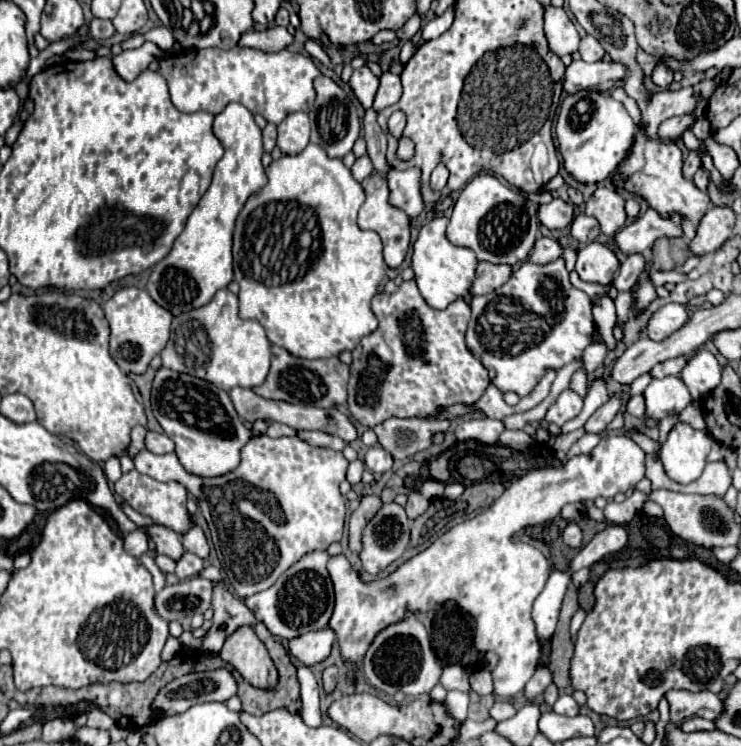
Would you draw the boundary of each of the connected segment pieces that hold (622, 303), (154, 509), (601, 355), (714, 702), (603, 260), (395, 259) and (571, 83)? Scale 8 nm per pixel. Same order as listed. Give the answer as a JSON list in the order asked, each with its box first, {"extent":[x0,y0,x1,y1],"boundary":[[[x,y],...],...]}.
[{"extent":[615,284,636,323],"boundary":[[[634,284],[629,291],[623,291],[623,293],[619,293],[619,295],[617,295],[617,299],[615,299],[615,307],[617,307],[617,319],[619,319],[621,323],[625,323],[625,321],[627,321],[627,317],[629,317],[631,291],[635,288],[636,284]]]},{"extent":[115,471,195,535],"boundary":[[[129,471],[129,473],[123,473],[121,479],[115,483],[115,491],[117,495],[121,495],[135,511],[139,511],[141,515],[147,515],[153,519],[153,523],[157,525],[163,525],[171,531],[175,531],[177,535],[183,535],[187,533],[187,529],[191,529],[191,525],[195,525],[187,513],[187,507],[185,507],[185,499],[187,499],[187,491],[181,483],[175,483],[175,481],[169,481],[169,483],[161,483],[161,481],[155,481],[153,477],[147,477],[147,475],[141,475],[139,471]]]},{"extent":[582,341,607,375],"boundary":[[[601,341],[601,343],[597,343],[597,345],[589,345],[587,349],[585,349],[582,355],[582,368],[587,371],[587,375],[589,375],[589,373],[593,373],[595,369],[603,364],[606,355],[607,349],[605,349],[605,343],[603,343],[603,341]]]},{"extent":[667,691,723,725],"boundary":[[[669,691],[667,701],[671,705],[671,723],[679,725],[683,719],[699,715],[703,719],[715,721],[723,713],[723,701],[711,691],[689,693],[689,691]]]},{"extent":[575,241,619,285],"boundary":[[[599,241],[587,243],[577,253],[575,271],[579,273],[581,281],[609,285],[613,281],[615,273],[619,271],[617,253],[611,247],[607,247],[605,243],[599,243]]]},{"extent":[357,173,411,269],"boundary":[[[373,173],[361,185],[363,185],[363,191],[365,191],[367,199],[361,205],[361,209],[359,209],[357,225],[361,229],[371,229],[371,231],[379,233],[379,237],[383,241],[383,259],[385,259],[385,263],[391,269],[397,269],[403,263],[403,259],[407,255],[407,249],[409,249],[409,241],[411,241],[411,235],[409,235],[409,217],[401,209],[395,209],[395,207],[391,207],[387,203],[389,189],[387,189],[387,179],[385,177],[381,177],[379,173]]]},{"extent":[563,59,625,93],"boundary":[[[601,59],[595,63],[573,61],[565,71],[563,89],[567,93],[577,93],[583,89],[609,91],[613,87],[613,83],[623,79],[623,75],[625,75],[623,65],[617,65],[607,59]]]}]

